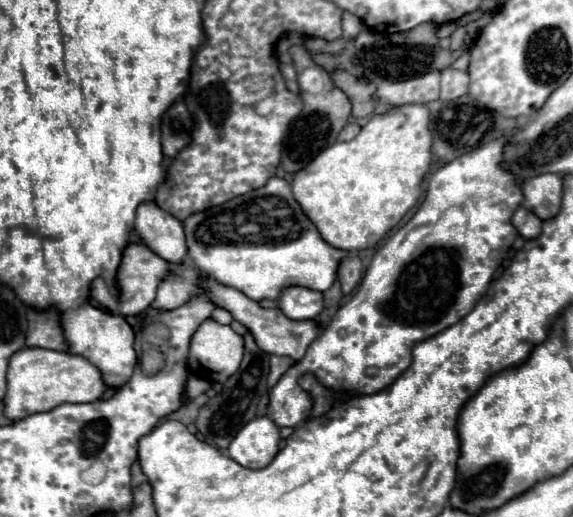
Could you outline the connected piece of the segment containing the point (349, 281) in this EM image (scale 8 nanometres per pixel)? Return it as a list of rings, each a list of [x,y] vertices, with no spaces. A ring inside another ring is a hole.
[[[356,254],[354,256],[344,256],[340,260],[340,266],[338,266],[338,280],[342,284],[342,292],[350,294],[352,288],[360,282],[360,278],[362,278],[360,258]]]

